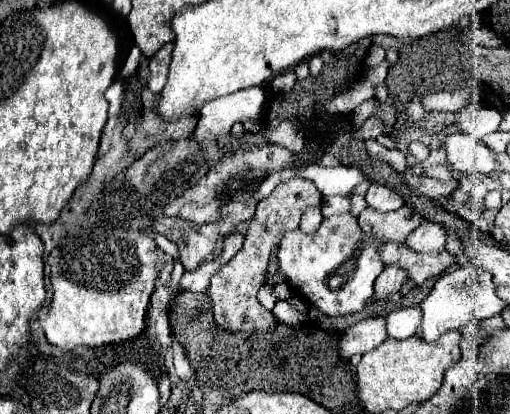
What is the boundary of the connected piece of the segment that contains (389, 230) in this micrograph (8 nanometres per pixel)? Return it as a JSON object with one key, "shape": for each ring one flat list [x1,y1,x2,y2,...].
{"shape":[[406,204,394,212,378,212,372,208,364,208,358,214,358,224,366,234,372,234,382,242,398,244,406,242,408,234,416,230,416,226,420,226,420,220,422,216]]}

